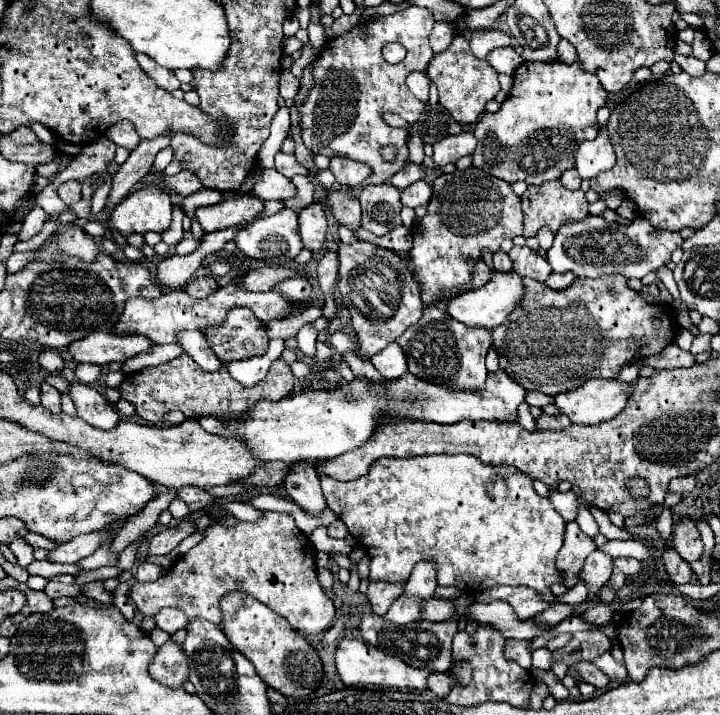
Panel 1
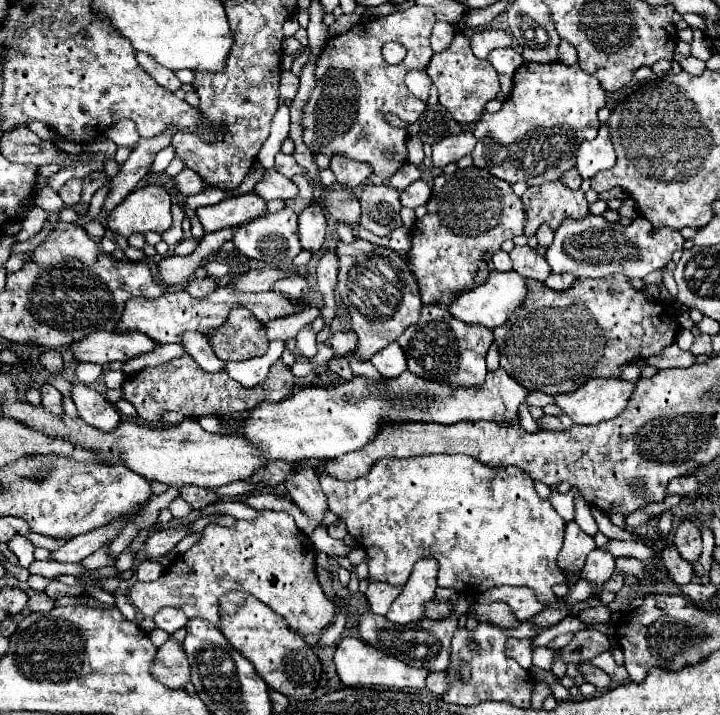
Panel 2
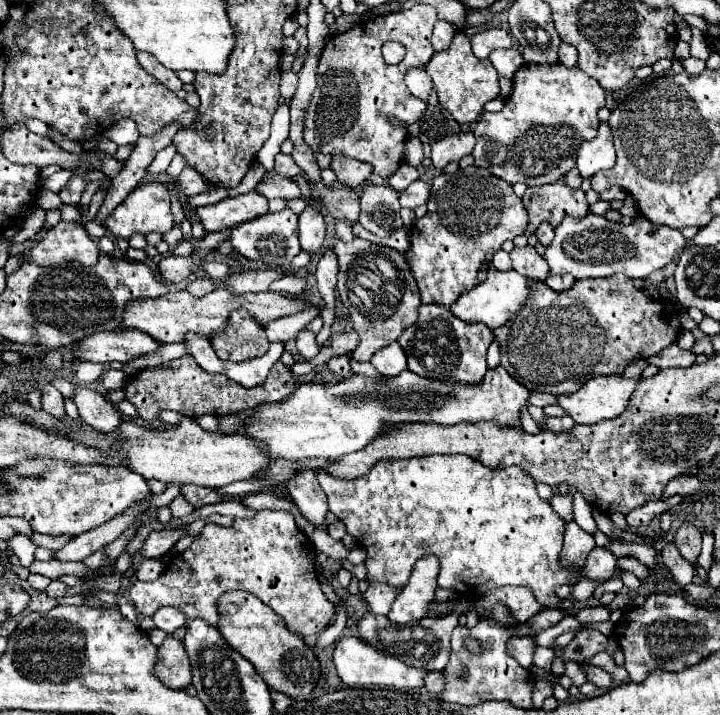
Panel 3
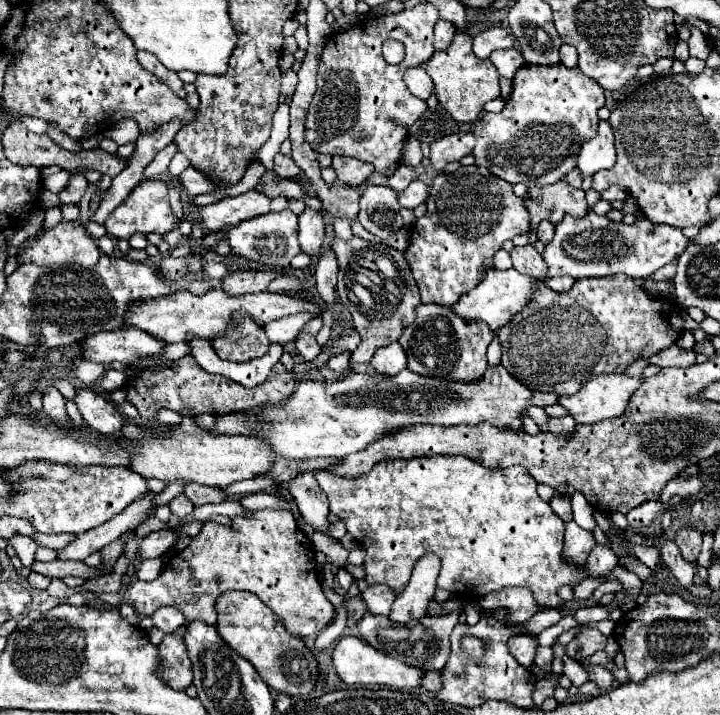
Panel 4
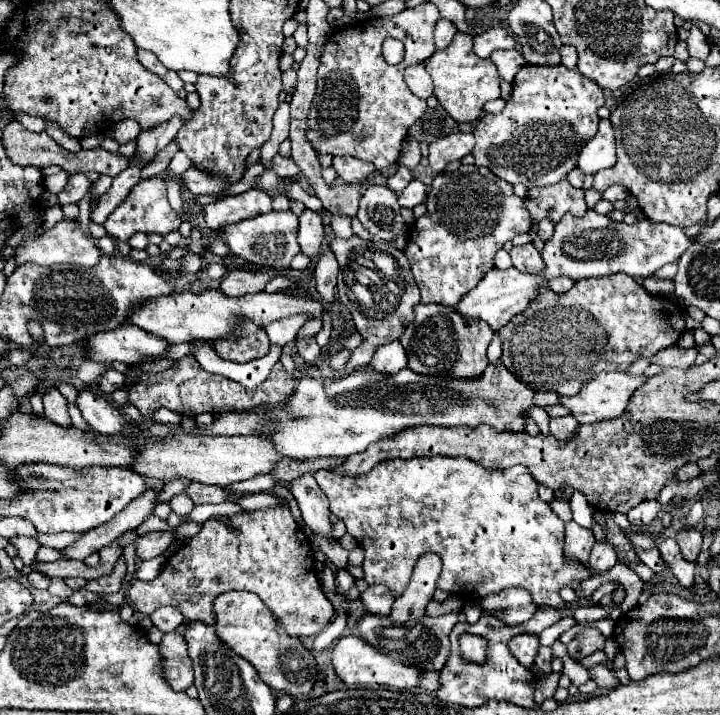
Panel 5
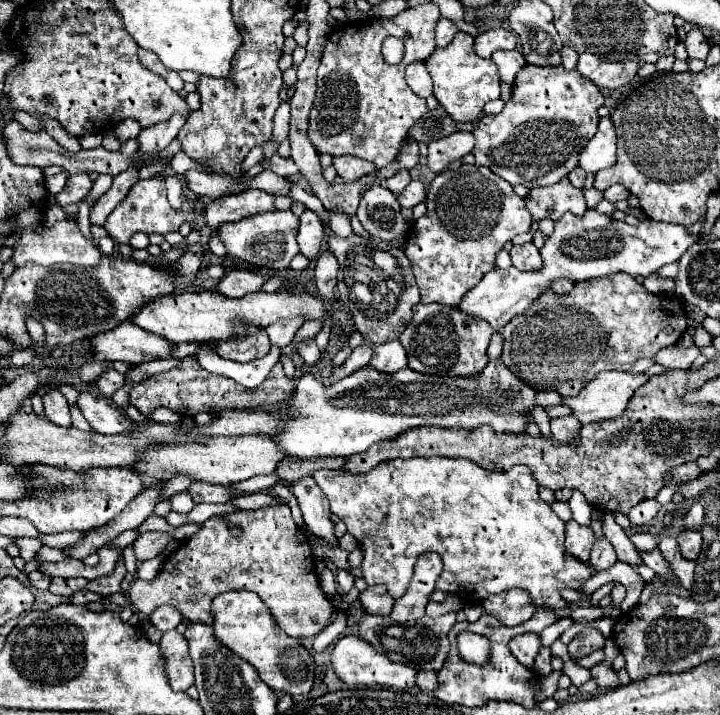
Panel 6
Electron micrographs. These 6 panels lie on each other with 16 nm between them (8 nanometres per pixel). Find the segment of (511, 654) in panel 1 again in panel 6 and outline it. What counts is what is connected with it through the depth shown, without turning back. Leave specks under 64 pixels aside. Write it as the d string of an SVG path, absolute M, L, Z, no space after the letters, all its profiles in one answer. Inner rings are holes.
M520 634L520 636L514 636L510 640L510 652L512 656L526 668L532 668L534 664L534 658L540 650L540 636L538 634Z

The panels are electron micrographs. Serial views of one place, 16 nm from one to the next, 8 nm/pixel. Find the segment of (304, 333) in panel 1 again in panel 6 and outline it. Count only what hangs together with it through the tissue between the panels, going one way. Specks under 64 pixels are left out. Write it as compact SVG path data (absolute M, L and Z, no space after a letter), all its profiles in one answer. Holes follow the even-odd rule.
M314 339L301 342L298 345L298 353L304 359L307 367L314 366L321 356L321 351Z

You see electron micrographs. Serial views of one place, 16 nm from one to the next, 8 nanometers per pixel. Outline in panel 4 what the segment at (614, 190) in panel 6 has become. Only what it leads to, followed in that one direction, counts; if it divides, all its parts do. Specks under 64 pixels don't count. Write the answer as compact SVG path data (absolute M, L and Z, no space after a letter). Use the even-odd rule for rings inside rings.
M613 185L608 190L605 190L601 193L601 198L603 200L607 200L609 202L613 202L616 200L625 200L628 196L628 193L624 188L618 185Z

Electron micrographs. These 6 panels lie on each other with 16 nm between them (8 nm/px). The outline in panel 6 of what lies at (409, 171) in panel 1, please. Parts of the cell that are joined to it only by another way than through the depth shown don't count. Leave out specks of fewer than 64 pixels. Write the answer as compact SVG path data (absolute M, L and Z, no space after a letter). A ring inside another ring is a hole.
M400 170L396 176L392 176L392 178L386 180L386 186L388 186L394 194L400 194L400 192L406 188L406 184L408 184L410 180L412 180L410 172L408 172L408 170Z

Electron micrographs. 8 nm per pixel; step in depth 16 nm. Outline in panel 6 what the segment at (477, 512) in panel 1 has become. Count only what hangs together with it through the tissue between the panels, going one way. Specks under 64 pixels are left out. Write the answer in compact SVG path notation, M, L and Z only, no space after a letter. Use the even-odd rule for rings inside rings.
M436 456L380 462L374 470L358 476L340 474L336 470L316 470L312 476L328 496L332 514L344 520L348 532L362 546L364 580L368 586L386 586L388 592L392 592L392 598L400 598L406 592L414 564L424 552L436 552L444 562L442 574L436 582L438 590L456 596L472 596L476 600L484 600L486 596L508 588L524 588L530 592L536 606L564 610L568 608L568 602L560 596L560 590L578 590L580 584L594 574L590 564L566 556L564 522L544 500L540 500L538 482L526 466L490 472L466 458Z

